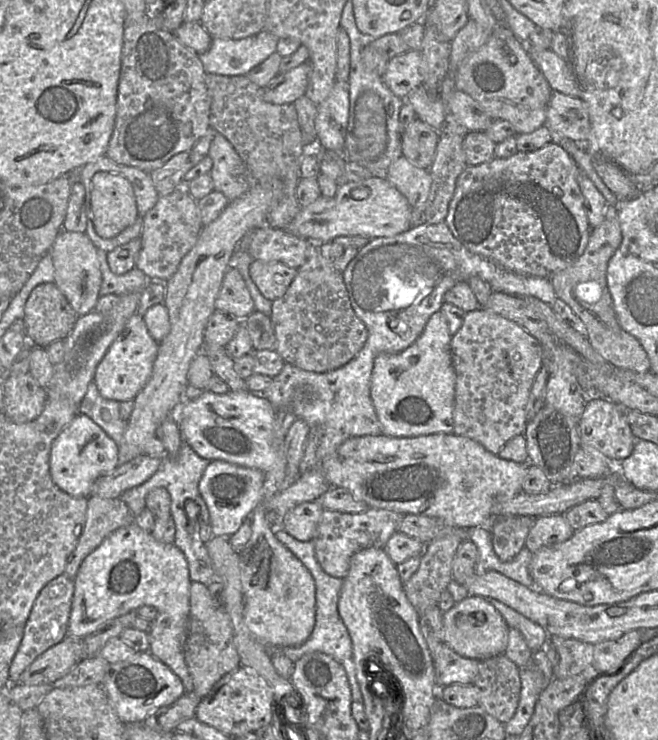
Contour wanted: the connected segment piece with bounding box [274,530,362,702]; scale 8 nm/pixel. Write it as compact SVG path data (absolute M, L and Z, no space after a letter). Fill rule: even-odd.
M284 530L275 532L274 534L276 539L290 550L308 569L315 582L315 625L312 634L300 646L276 648L276 650L279 650L294 663L303 655L313 652L321 652L329 655L343 666L350 685L352 701L362 702L362 694L356 678L356 669L353 660L352 640L338 613L338 600L343 579L332 577L324 572L316 559L312 540L299 541Z

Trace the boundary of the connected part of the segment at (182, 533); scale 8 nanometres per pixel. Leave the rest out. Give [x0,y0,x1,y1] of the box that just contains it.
[121,440,223,606]

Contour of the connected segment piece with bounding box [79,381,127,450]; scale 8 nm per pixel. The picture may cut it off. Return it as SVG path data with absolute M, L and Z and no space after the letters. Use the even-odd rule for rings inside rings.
M91 381L79 406L79 413L97 424L116 443L118 450L127 429L127 422L120 416L120 403L103 398L94 381Z

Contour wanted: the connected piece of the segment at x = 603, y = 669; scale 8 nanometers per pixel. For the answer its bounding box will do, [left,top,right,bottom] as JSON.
[592,630,641,674]

